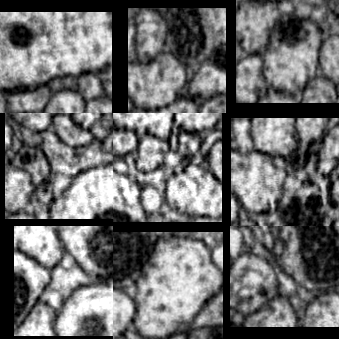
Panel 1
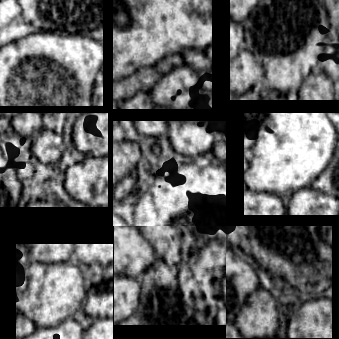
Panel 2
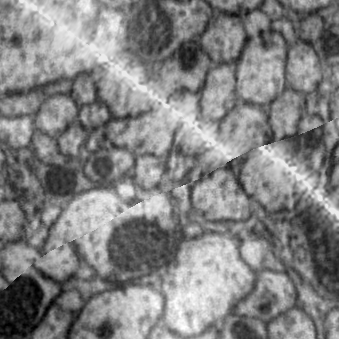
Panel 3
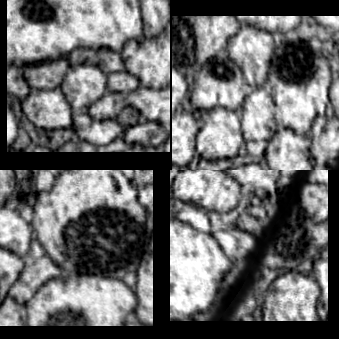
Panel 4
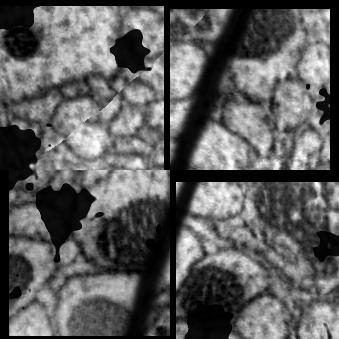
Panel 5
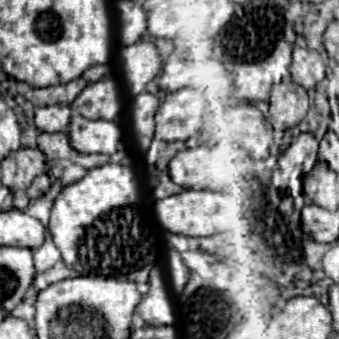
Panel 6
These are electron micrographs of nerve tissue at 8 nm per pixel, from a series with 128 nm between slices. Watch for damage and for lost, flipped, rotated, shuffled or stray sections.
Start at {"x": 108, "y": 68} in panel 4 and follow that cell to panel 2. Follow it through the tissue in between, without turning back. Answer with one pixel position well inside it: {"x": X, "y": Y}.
{"x": 196, "y": 59}

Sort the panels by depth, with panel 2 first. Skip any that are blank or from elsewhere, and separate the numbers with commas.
2, 6, 5, 4, 1, 3

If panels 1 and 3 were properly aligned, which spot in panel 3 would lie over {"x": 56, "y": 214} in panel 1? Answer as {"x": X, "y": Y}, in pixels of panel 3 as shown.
{"x": 46, "y": 236}

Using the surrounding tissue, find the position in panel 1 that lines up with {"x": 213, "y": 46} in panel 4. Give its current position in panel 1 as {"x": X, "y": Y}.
{"x": 219, "y": 34}

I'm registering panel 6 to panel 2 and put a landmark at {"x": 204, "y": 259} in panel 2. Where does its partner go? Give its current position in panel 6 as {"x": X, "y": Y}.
{"x": 294, "y": 154}

